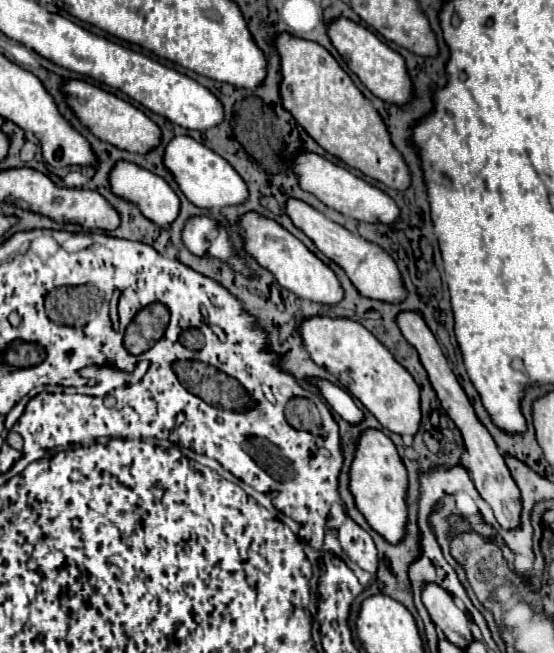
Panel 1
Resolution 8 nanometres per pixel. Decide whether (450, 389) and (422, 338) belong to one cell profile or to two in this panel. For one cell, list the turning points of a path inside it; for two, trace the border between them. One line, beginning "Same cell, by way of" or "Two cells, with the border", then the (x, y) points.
Same cell, by way of (438, 364)

